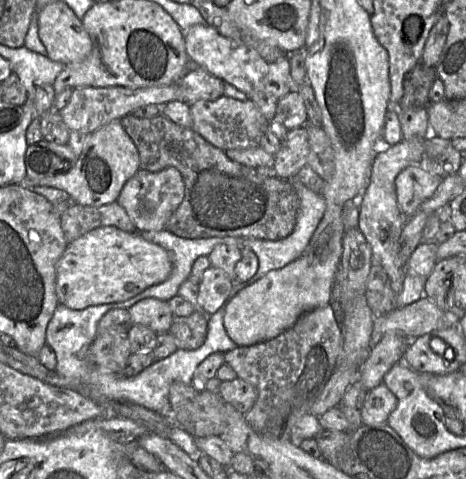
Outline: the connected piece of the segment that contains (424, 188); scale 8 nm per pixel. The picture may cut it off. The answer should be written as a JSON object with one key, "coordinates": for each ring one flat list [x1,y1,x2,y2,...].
{"coordinates":[[419,164,410,165,401,171,395,179,395,193,402,215,406,218,414,215,420,205,434,193,442,179,425,171]]}

